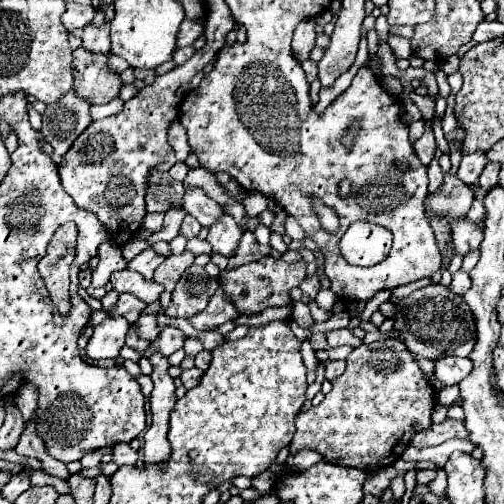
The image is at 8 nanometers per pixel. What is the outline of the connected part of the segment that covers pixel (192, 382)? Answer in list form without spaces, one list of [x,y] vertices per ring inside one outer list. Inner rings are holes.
[[[189,368],[189,370],[183,370],[179,378],[181,378],[181,382],[183,382],[185,388],[193,388],[193,386],[197,386],[201,382],[201,376],[203,376],[203,370]]]

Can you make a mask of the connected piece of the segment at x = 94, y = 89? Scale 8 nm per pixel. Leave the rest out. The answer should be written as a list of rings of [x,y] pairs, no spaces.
[[[83,46],[73,50],[73,78],[77,94],[87,96],[91,104],[111,102],[123,86],[119,74],[109,70],[107,56],[89,52]]]

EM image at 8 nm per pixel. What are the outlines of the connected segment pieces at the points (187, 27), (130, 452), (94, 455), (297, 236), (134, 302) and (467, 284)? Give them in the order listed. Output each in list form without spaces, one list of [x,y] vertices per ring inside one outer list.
[[[185,18],[183,24],[181,24],[181,30],[179,30],[177,48],[183,48],[183,46],[193,44],[203,32],[205,32],[205,24],[203,24],[203,20],[187,20],[187,18]]]
[[[115,444],[113,446],[113,462],[117,466],[135,466],[137,452],[129,444]]]
[[[103,448],[103,450],[99,450],[99,452],[95,450],[95,452],[85,454],[85,456],[83,456],[83,460],[81,460],[81,462],[83,462],[83,466],[85,466],[85,468],[93,468],[93,466],[101,464],[101,456],[103,456],[105,452],[109,454],[109,452],[111,452],[111,448]]]
[[[287,215],[285,221],[286,234],[289,235],[292,240],[302,240],[306,238],[306,233],[303,231],[297,220],[293,216]]]
[[[121,294],[115,310],[111,312],[111,316],[123,316],[123,318],[129,320],[129,324],[133,324],[133,322],[139,318],[139,314],[143,312],[145,306],[147,306],[147,304],[143,304],[143,302],[141,302],[139,298],[135,298],[133,294]]]
[[[459,270],[459,272],[455,272],[453,274],[453,282],[451,282],[451,286],[449,286],[455,294],[465,294],[469,288],[471,288],[471,280],[469,280],[469,274],[467,272],[463,272],[463,270]]]

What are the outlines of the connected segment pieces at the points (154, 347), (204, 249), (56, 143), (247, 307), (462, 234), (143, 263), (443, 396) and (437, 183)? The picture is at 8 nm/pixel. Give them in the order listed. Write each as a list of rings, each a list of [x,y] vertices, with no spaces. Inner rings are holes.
[[[167,326],[167,328],[161,330],[159,338],[149,344],[149,354],[159,352],[163,356],[171,356],[179,348],[183,348],[183,332],[177,330],[177,328],[169,328]]]
[[[193,238],[193,240],[189,240],[189,242],[187,242],[187,250],[193,252],[195,256],[197,256],[197,254],[211,254],[211,246],[209,246],[209,242],[205,242],[205,240],[201,240],[201,238]]]
[[[73,88],[73,90],[69,90],[59,102],[47,106],[47,110],[45,110],[45,114],[43,114],[41,134],[43,134],[43,138],[53,146],[55,154],[57,154],[57,156],[63,156],[63,154],[71,148],[73,140],[75,140],[89,124],[91,124],[89,102],[87,102],[85,98],[79,98],[79,96],[75,94],[75,88]]]
[[[265,256],[257,262],[247,264],[247,266],[225,270],[219,274],[219,278],[223,282],[223,290],[231,296],[231,300],[239,308],[239,312],[249,316],[249,314],[263,312],[265,308],[271,308],[271,306],[289,304],[289,290],[301,284],[301,280],[305,278],[305,270],[307,270],[305,262],[287,264],[281,258],[277,260],[273,256]]]
[[[457,218],[451,222],[451,230],[453,230],[453,244],[455,250],[465,256],[469,250],[479,248],[481,240],[483,240],[483,232],[479,230],[477,224],[469,222],[467,218]]]
[[[149,248],[149,250],[143,250],[139,256],[135,256],[135,258],[129,262],[127,268],[137,270],[139,274],[143,274],[143,278],[149,280],[149,278],[153,276],[153,270],[155,270],[163,260],[165,260],[163,254],[157,254],[153,248]]]
[[[457,385],[445,386],[437,396],[438,403],[443,406],[451,404],[457,397],[459,397],[460,391]]]
[[[433,160],[429,164],[429,194],[435,194],[443,184],[443,172],[441,172],[441,166],[437,160]]]

